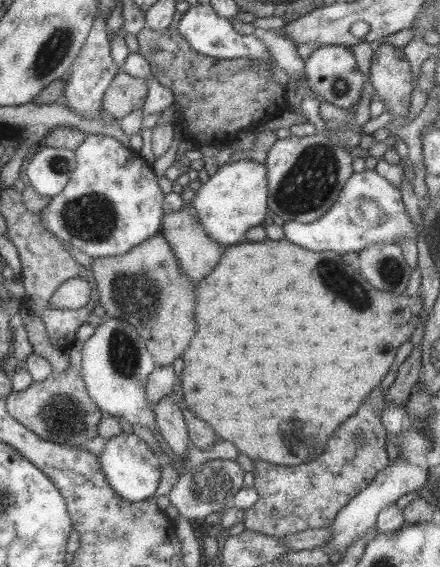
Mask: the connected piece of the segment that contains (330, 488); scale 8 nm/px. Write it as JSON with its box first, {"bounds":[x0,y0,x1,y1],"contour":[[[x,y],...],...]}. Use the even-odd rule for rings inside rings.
{"bounds":[244,388,389,539],"contour":[[[375,388],[359,406],[359,410],[333,432],[335,436],[327,440],[327,448],[317,460],[289,468],[255,460],[251,471],[254,478],[252,487],[258,497],[253,506],[244,511],[244,528],[280,539],[305,529],[328,526],[335,513],[389,464],[385,453],[385,439],[388,436],[380,423],[384,408],[383,395],[379,388]],[[355,434],[361,436],[353,440]]]}

